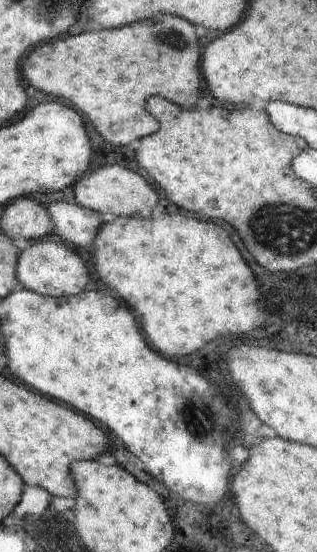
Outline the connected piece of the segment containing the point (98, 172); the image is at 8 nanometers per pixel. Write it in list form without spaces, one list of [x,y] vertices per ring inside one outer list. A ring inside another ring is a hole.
[[[97,165],[96,169],[87,171],[73,185],[73,199],[93,211],[135,217],[149,217],[159,203],[155,189],[139,173],[119,165]]]

